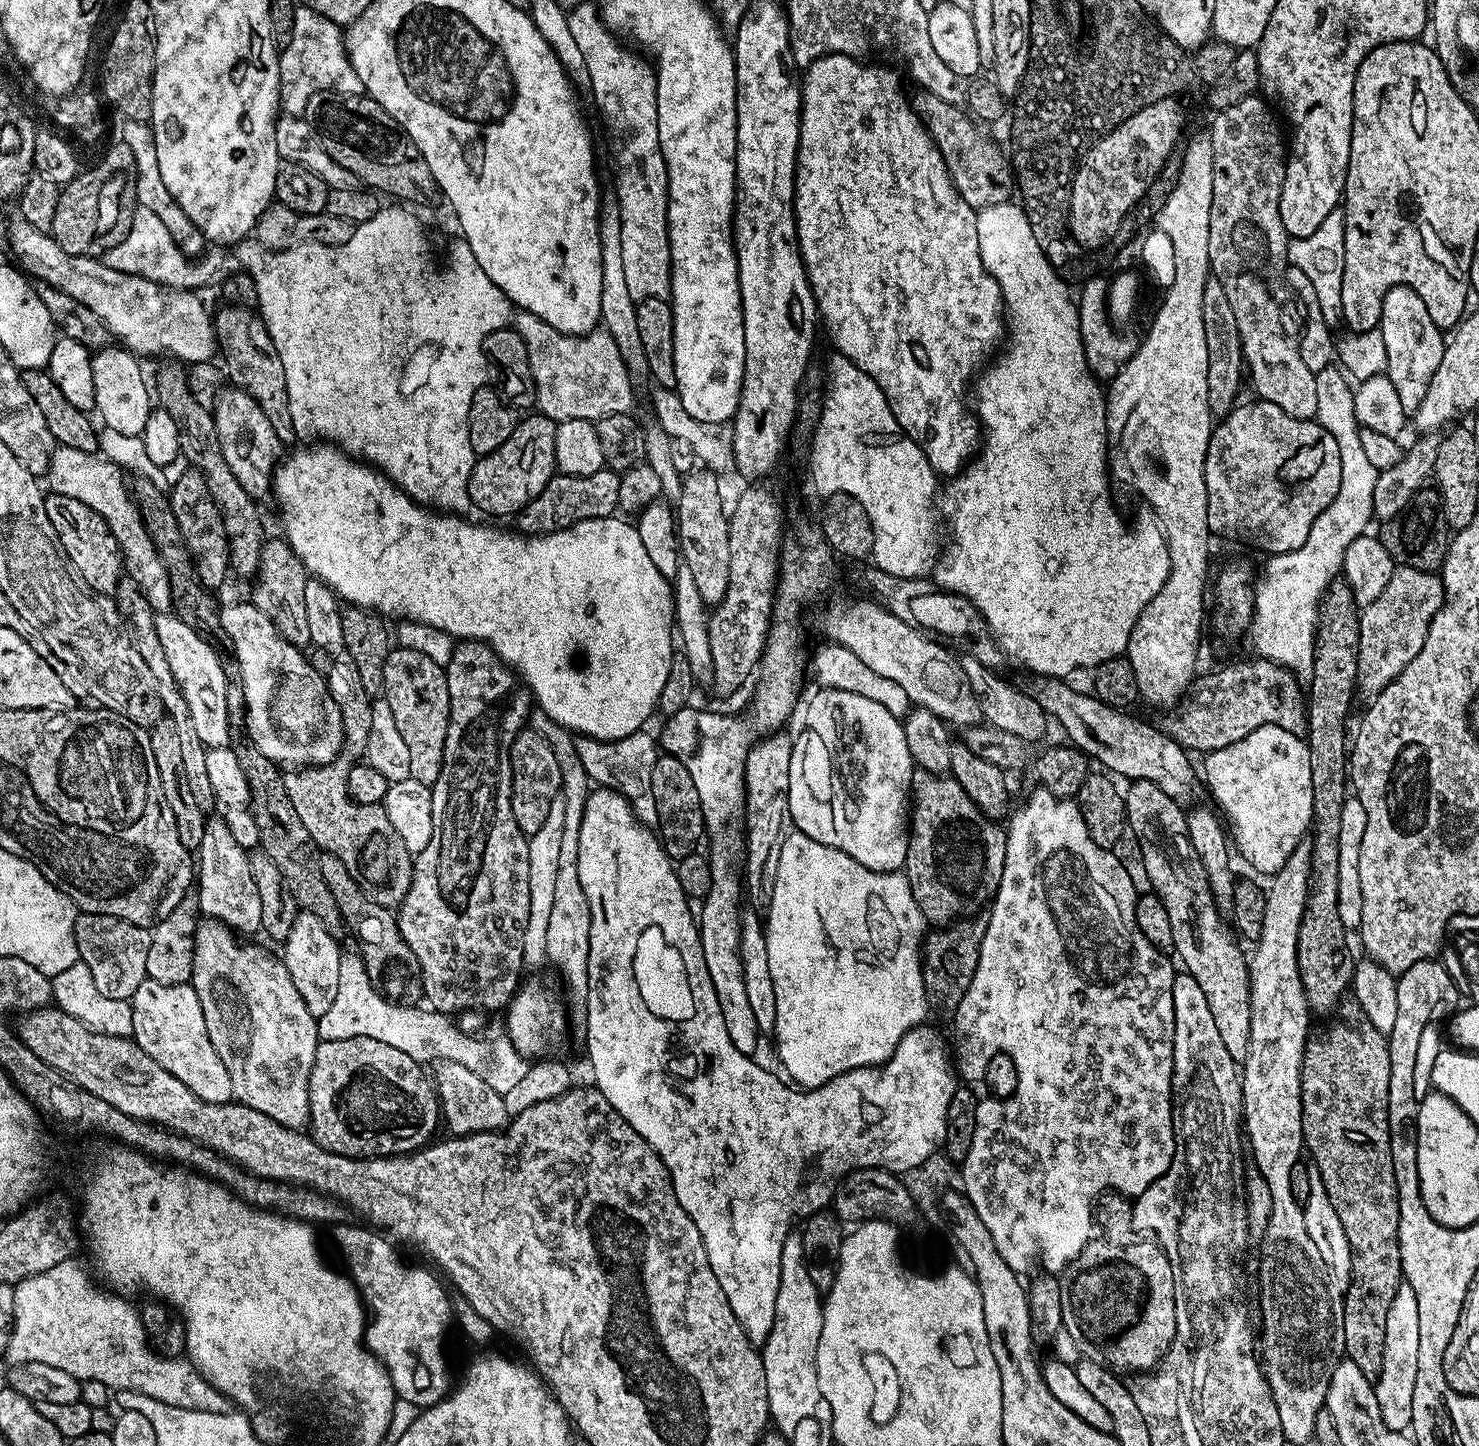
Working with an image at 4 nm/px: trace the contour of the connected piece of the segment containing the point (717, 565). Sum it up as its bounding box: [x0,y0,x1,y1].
[674,470,730,606]

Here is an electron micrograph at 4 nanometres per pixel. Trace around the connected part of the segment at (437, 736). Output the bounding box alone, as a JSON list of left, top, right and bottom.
[382,647,450,786]

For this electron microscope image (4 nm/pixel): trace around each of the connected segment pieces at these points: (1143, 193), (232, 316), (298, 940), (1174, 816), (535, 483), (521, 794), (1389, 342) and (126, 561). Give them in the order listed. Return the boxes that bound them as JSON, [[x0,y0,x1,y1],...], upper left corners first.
[[1068,99,1184,248],[214,302,293,442],[282,910,342,1018],[1123,780,1250,1062],[468,414,557,516],[510,730,561,838],[1378,286,1446,414],[46,446,172,613]]

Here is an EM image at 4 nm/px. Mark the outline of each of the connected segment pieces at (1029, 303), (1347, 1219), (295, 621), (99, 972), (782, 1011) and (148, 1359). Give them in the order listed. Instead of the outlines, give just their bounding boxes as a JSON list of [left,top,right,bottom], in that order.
[[934,202,1172,678],[1300,1020,1402,1381],[250,539,312,646],[74,912,150,1001],[763,830,929,1090],[6,1258,234,1414]]

